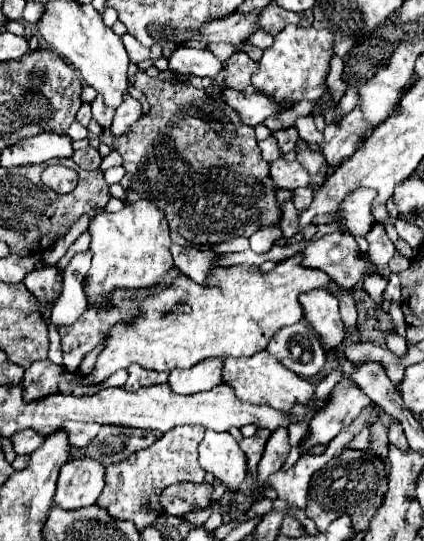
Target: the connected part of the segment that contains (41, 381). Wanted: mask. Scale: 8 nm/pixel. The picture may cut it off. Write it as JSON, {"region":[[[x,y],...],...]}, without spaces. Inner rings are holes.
{"region":[[[49,359],[35,361],[31,367],[25,369],[25,375],[21,379],[23,401],[31,403],[57,393],[59,379],[63,377],[63,373],[65,373],[65,367],[59,367]]]}

